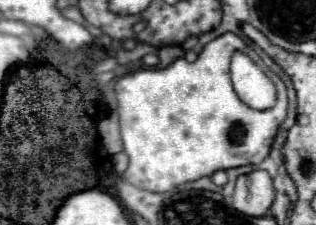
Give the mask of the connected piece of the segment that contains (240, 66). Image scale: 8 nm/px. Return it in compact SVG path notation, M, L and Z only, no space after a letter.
M242 51L232 55L230 65L232 85L236 95L252 109L270 109L276 103L276 87L266 73Z

